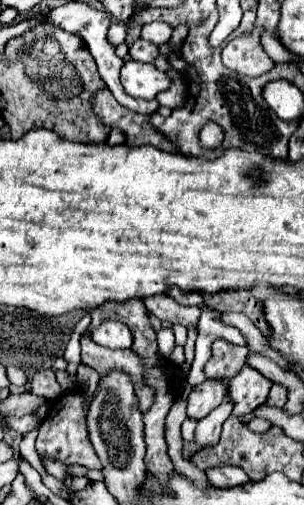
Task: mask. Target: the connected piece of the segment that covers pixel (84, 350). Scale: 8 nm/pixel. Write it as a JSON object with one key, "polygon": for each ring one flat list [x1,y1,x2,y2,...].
{"polygon":[[83,335,81,337,81,359,85,365,93,367,99,373,99,377,103,377,111,371,127,373,135,387,139,411,141,413,147,411,147,405,151,405,151,389,147,389,143,385,143,377,141,377,143,365,139,365,139,357,135,357,135,353,131,349,123,349,123,351,113,349,111,351,107,347,97,345,87,335]]}

